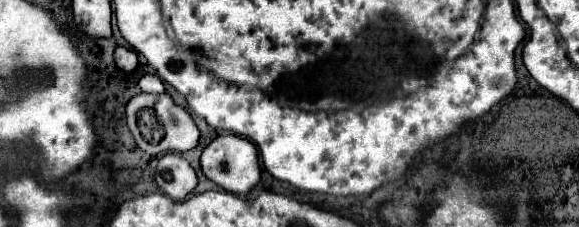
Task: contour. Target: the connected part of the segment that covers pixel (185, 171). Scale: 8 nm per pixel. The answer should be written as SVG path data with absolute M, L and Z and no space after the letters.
M167 153L159 159L155 181L161 193L169 195L173 201L187 199L197 187L197 175L193 167L179 153Z

